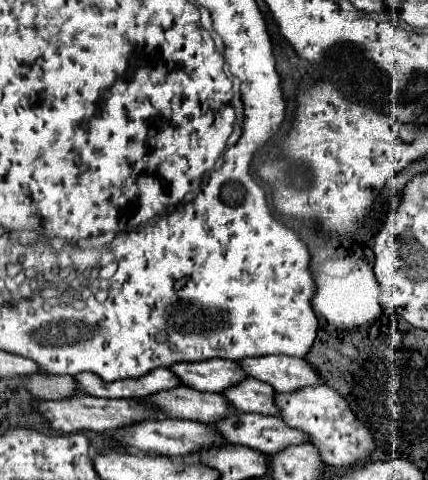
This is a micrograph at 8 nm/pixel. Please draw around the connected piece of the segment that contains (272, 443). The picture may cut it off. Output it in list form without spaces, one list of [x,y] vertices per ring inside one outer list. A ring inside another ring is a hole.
[[[230,414],[226,420],[214,424],[230,444],[248,446],[260,450],[264,454],[278,454],[288,446],[296,446],[300,442],[308,442],[300,430],[292,430],[284,426],[278,416],[262,416],[262,414]]]

